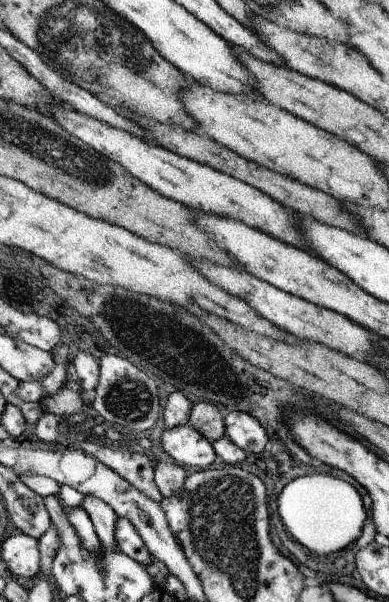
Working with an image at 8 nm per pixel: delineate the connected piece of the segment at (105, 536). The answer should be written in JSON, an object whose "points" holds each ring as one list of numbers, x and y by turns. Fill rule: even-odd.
{"points":[[84,494,83,497,85,499,83,499,82,509,91,518,95,533,102,543,103,549,105,551,109,551,109,549,120,551,116,540,116,525,119,519,116,510,108,502,104,502,97,497]]}

